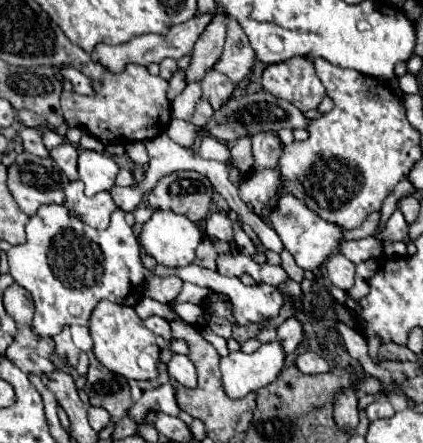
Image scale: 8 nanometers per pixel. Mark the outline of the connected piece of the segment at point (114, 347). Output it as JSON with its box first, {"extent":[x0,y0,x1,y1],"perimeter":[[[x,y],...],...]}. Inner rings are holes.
{"extent":[90,301,160,379],"perimeter":[[[100,301],[90,317],[90,333],[94,339],[96,359],[116,375],[126,379],[156,379],[160,349],[156,345],[156,335],[144,325],[132,307],[116,305],[112,301]]]}

